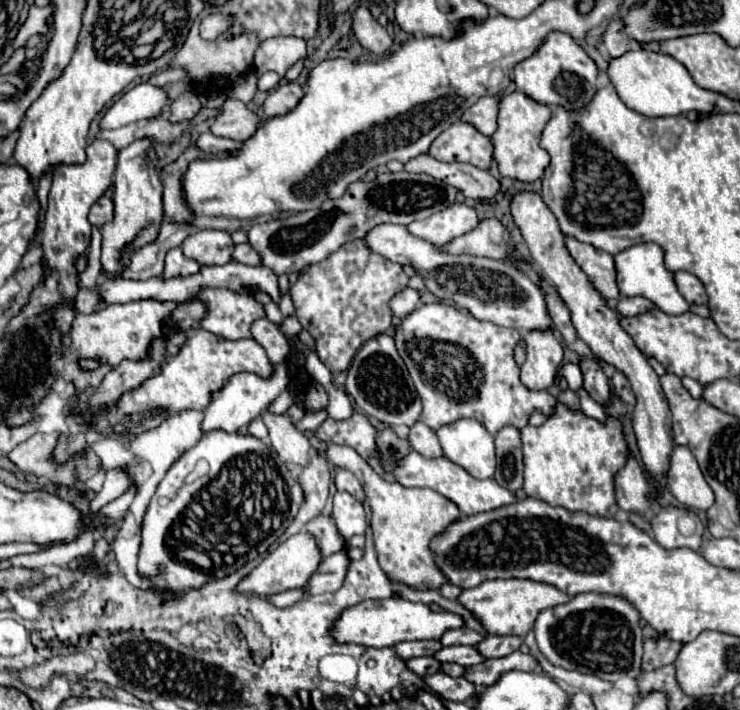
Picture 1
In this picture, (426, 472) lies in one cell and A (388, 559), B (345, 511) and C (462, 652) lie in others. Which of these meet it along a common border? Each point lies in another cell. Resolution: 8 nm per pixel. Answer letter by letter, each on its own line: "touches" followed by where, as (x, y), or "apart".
A: touches (435, 491)
B: apart
C: apart

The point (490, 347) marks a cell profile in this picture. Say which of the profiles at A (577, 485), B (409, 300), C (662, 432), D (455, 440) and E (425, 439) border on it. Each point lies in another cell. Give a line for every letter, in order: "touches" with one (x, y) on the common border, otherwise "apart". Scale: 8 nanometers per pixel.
A: touches (552, 409)
B: touches (411, 312)
C: apart
D: touches (468, 418)
E: touches (426, 425)

